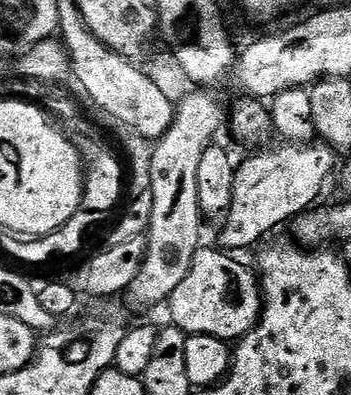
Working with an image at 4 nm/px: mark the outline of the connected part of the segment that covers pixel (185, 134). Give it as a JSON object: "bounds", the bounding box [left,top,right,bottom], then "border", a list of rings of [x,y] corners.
{"bounds":[126,89,228,307],"border":[[[194,89],[183,103],[177,104],[168,133],[164,133],[153,144],[148,159],[152,217],[146,234],[146,257],[141,272],[126,292],[126,298],[134,307],[167,302],[176,286],[188,275],[192,259],[202,245],[200,233],[204,219],[196,193],[196,173],[200,169],[200,157],[204,157],[204,149],[215,142],[214,134],[224,127],[228,115],[213,93],[210,89]]]}

